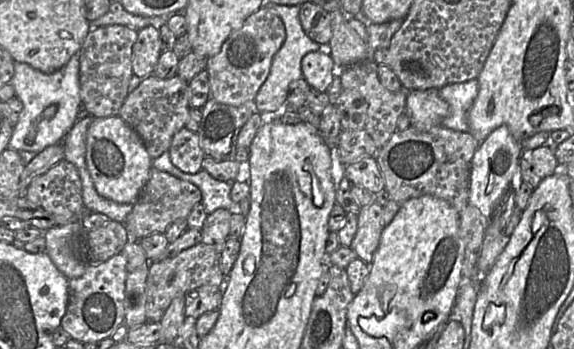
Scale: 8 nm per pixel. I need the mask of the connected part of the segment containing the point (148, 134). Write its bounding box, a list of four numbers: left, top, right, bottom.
[118,74,189,160]

